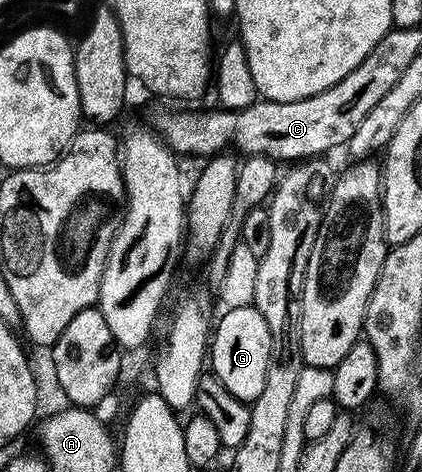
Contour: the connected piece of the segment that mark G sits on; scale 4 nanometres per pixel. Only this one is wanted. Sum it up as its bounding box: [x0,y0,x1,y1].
[209,307,271,404]

